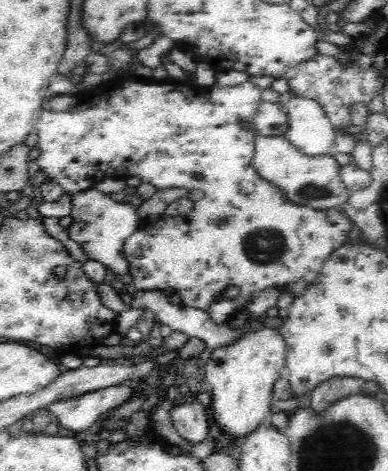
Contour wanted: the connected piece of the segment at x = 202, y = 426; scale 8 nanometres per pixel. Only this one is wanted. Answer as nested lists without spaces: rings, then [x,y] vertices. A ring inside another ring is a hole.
[[[199,401],[171,407],[171,422],[185,441],[198,444],[209,435],[209,419]]]

